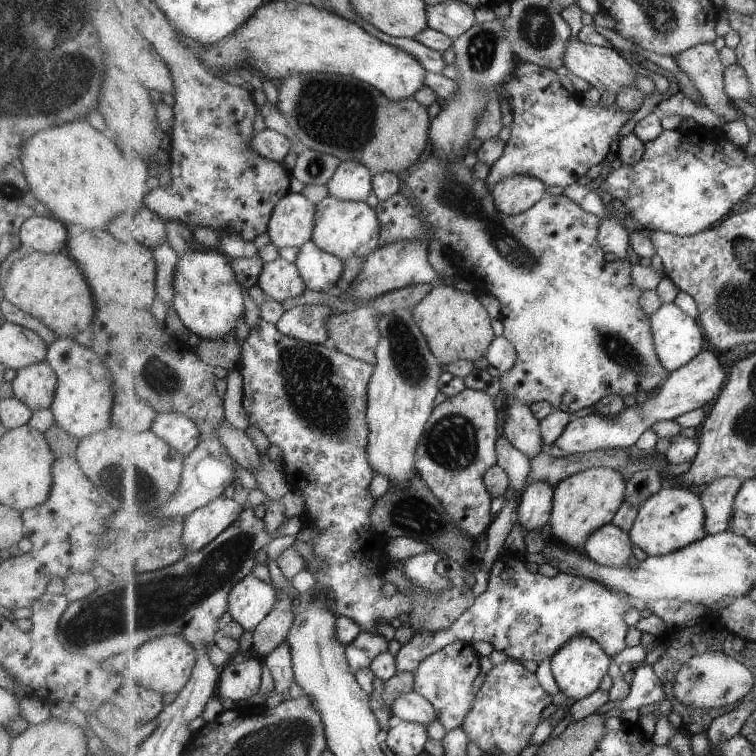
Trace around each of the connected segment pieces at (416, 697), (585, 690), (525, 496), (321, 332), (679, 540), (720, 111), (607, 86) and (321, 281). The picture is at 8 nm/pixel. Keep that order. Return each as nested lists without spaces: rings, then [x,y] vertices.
[[[415,691],[392,698],[391,712],[395,721],[413,721],[424,725],[438,720],[439,714],[429,700]]]
[[[577,635],[565,643],[549,659],[551,660],[553,677],[559,690],[567,697],[579,700],[593,694],[601,686],[603,678],[609,672],[609,664],[611,664],[613,657],[605,652],[605,649],[596,640],[593,640],[593,637]]]
[[[545,481],[532,482],[522,494],[518,523],[524,532],[537,531],[550,522],[554,505],[554,487]]]
[[[325,304],[296,305],[286,311],[276,325],[285,336],[306,343],[325,345],[329,344],[327,324],[333,315],[335,312]]]
[[[689,488],[661,489],[642,504],[629,534],[632,541],[648,556],[668,555],[703,540],[706,531],[706,508],[698,492]]]
[[[701,43],[695,45],[675,57],[678,68],[694,83],[705,106],[709,107],[718,117],[724,119],[727,123],[738,121],[742,118],[732,103],[732,98],[727,94],[724,83],[724,72],[726,66],[723,64],[720,50],[717,50],[713,43]]]
[[[568,40],[565,53],[565,68],[581,77],[600,93],[619,94],[625,86],[632,86],[637,80],[633,66],[615,48],[604,48],[579,41]]]
[[[313,239],[300,248],[295,264],[300,268],[301,276],[304,278],[308,288],[319,292],[335,292],[335,288],[338,286],[340,278],[345,272],[344,260],[337,255],[319,248]]]

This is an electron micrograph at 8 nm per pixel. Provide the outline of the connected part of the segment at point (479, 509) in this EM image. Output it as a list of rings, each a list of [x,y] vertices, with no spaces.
[[[467,388],[436,406],[417,447],[419,474],[443,503],[455,524],[476,540],[486,534],[495,517],[491,512],[493,496],[484,476],[498,463],[499,414],[495,397],[485,391]]]

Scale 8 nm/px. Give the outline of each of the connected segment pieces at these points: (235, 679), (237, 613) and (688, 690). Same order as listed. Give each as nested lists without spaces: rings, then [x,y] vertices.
[[[248,660],[241,664],[229,663],[221,670],[218,694],[225,699],[243,700],[259,692],[262,665],[258,660]]]
[[[251,574],[233,587],[229,595],[229,612],[246,631],[254,631],[269,616],[277,599],[273,584]]]
[[[706,652],[695,655],[685,663],[685,667],[677,673],[673,686],[679,702],[694,709],[714,709],[743,701],[753,684],[755,676],[745,664],[739,664],[721,652]]]

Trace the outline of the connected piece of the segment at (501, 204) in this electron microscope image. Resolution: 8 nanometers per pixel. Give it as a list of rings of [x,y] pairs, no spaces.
[[[514,175],[492,190],[498,214],[520,215],[533,208],[547,194],[547,185],[531,175]]]

